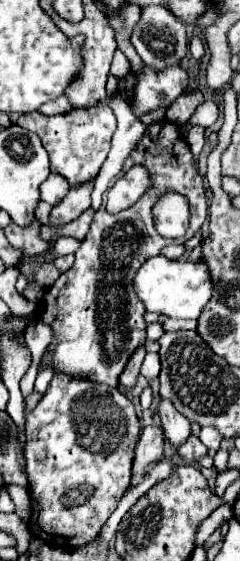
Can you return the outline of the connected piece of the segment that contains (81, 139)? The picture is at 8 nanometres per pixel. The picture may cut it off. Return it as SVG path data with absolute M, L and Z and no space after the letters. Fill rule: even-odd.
M99 103L89 109L69 111L65 115L53 115L53 117L43 117L39 113L25 113L17 119L17 125L39 135L43 147L49 153L51 173L63 175L69 181L69 185L79 185L79 181L89 181L89 179L97 177L97 173L109 153L111 135L115 133L117 121L115 121L111 107L105 103ZM73 157L81 157L79 163L73 161ZM83 157L89 161L83 161Z

